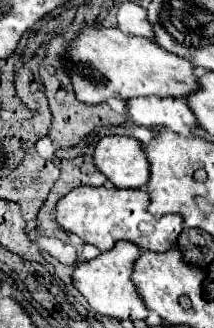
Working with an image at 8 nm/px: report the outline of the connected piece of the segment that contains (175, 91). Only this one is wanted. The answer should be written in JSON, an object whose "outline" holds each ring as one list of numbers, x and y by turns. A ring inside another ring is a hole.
{"outline":[[84,25,80,33,66,41,66,55,62,57,64,69,72,81,76,99,80,103,104,103,110,97,118,99,132,99,132,97,186,97,198,87,198,79,194,75,194,65,188,63,186,59,168,53,160,45,156,45,152,39,146,37,136,37,122,33,116,27,94,27,94,25]]}

